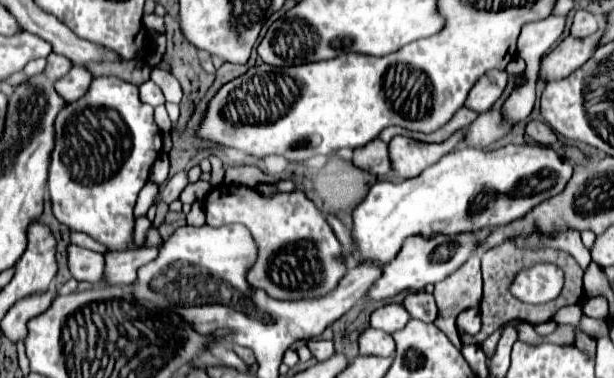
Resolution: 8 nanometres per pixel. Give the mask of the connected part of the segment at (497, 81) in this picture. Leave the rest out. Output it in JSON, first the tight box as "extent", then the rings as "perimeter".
{"extent":[464,69,508,115],"perimeter":[[[498,69],[482,75],[466,97],[466,103],[464,103],[466,109],[476,111],[478,115],[490,111],[490,107],[500,99],[506,87],[506,79],[508,79],[506,71],[498,71]]]}

